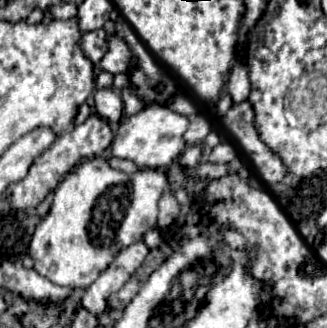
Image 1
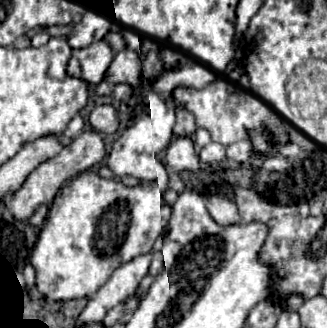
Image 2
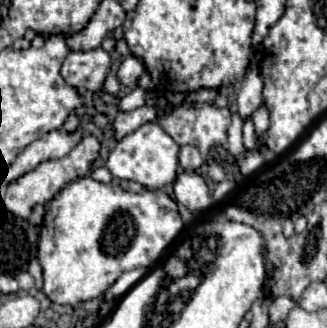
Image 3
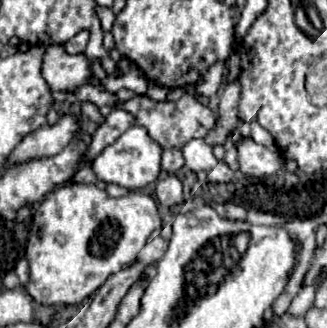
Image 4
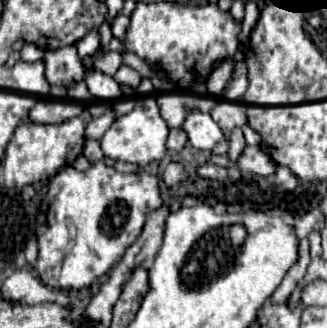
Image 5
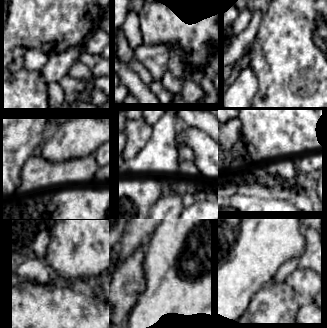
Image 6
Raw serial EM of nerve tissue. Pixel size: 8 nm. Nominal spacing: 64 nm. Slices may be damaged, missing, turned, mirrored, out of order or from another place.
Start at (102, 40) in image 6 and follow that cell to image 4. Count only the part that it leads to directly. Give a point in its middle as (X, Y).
(77, 46)

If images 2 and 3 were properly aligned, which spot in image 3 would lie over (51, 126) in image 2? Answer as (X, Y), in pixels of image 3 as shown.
(52, 129)

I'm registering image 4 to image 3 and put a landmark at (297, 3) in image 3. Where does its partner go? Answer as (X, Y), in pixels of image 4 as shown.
(279, 2)

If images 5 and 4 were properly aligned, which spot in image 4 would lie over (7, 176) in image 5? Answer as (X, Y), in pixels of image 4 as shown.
(1, 200)

